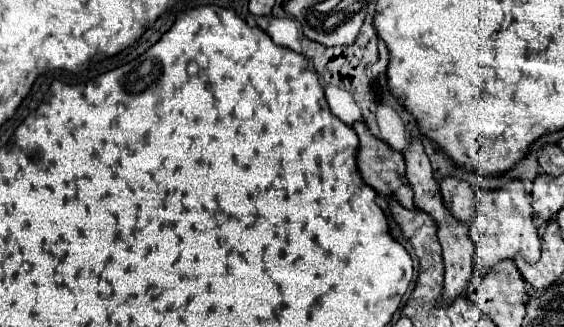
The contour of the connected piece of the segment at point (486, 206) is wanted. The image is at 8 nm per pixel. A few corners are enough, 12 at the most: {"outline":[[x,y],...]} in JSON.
{"outline":[[521,181],[475,193],[475,275],[539,261]]}

